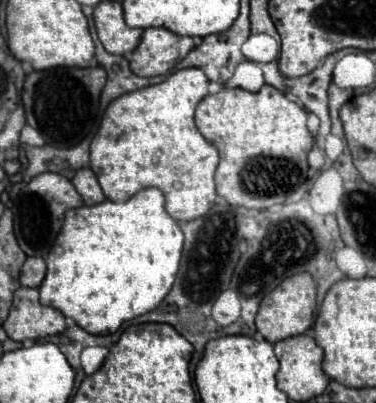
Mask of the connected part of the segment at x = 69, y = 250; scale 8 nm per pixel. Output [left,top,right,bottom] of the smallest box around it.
[39,188,183,334]

